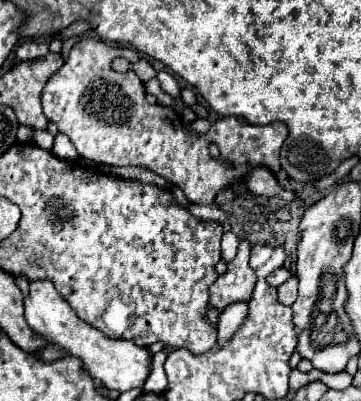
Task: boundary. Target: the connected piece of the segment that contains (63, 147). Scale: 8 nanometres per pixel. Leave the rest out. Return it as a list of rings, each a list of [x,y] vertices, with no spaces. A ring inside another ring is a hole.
[[[57,133],[55,135],[55,141],[53,141],[53,149],[51,149],[57,157],[61,159],[67,159],[67,161],[79,161],[79,155],[75,151],[75,147],[71,145],[71,141],[63,135],[63,133]]]

